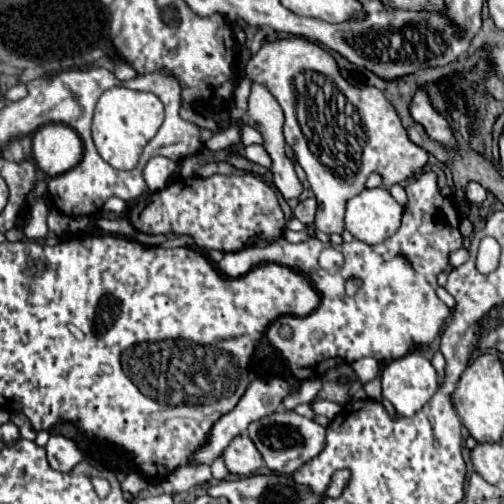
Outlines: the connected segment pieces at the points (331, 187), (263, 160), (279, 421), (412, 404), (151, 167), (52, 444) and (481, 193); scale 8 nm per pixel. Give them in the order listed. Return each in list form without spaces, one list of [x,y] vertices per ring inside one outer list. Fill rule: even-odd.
[[[301,37],[267,41],[247,63],[245,73],[249,79],[263,83],[273,97],[279,101],[285,113],[285,141],[297,153],[297,160],[306,173],[307,181],[317,201],[323,201],[317,208],[317,219],[314,227],[322,232],[343,233],[343,215],[345,203],[349,197],[361,193],[365,189],[365,179],[371,173],[379,173],[383,177],[383,187],[391,189],[395,183],[403,183],[411,179],[415,173],[421,173],[427,165],[427,151],[417,147],[403,129],[399,115],[393,105],[385,99],[385,95],[377,87],[353,87],[349,85],[337,69],[335,59],[321,49],[317,43],[311,43]],[[299,71],[317,71],[323,75],[297,75]]]
[[[245,145],[245,157],[257,165],[263,165],[263,167],[271,165],[271,159],[261,145]]]
[[[275,411],[273,415],[255,421],[249,425],[249,437],[255,447],[261,451],[267,467],[279,475],[293,475],[307,461],[315,459],[325,449],[325,427],[315,423],[313,419],[301,417],[295,411]]]
[[[411,351],[405,357],[393,359],[391,363],[387,363],[381,381],[383,381],[383,397],[395,407],[395,411],[399,415],[405,415],[405,417],[411,417],[415,411],[419,411],[433,397],[433,393],[439,387],[435,367],[419,351]]]
[[[167,157],[149,159],[149,163],[143,169],[143,177],[147,181],[147,187],[151,191],[159,191],[161,187],[165,187],[169,177],[171,177],[171,173],[175,171],[175,167],[177,165],[171,159],[167,159]]]
[[[51,435],[45,451],[47,451],[49,465],[61,473],[69,473],[75,465],[83,461],[83,453],[79,451],[77,443],[61,435]]]
[[[471,181],[471,183],[467,185],[467,199],[469,199],[469,201],[473,201],[473,203],[483,203],[485,197],[487,197],[487,189],[485,189],[483,185],[479,185],[479,183],[475,183],[475,181]]]

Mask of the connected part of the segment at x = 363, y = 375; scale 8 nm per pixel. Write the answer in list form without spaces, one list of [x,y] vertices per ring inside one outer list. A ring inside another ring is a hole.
[[[363,357],[353,363],[353,369],[359,375],[361,383],[367,383],[377,375],[377,361],[373,357]]]

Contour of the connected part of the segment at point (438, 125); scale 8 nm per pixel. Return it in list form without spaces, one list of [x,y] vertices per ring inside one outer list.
[[[419,87],[411,99],[411,105],[409,105],[409,113],[413,117],[415,123],[419,123],[429,139],[433,139],[435,143],[451,149],[453,147],[453,141],[455,141],[455,135],[453,135],[453,127],[451,123],[431,105],[431,97],[429,93],[425,91],[425,87]]]

